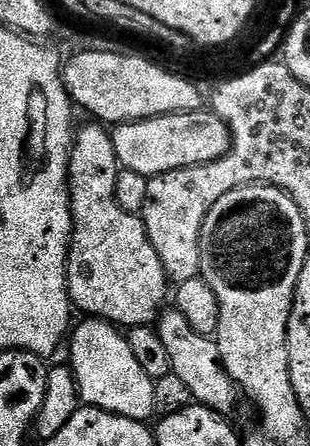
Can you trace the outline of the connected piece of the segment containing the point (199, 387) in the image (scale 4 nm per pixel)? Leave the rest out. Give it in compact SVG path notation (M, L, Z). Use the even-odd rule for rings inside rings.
M176 309L162 310L155 320L155 329L159 333L159 341L163 341L167 348L172 375L187 384L193 403L215 409L220 415L232 416L232 411L237 407L237 395L239 399L239 388L223 365L216 338L195 333L195 329L191 329L187 322L187 317L183 317L183 313Z

